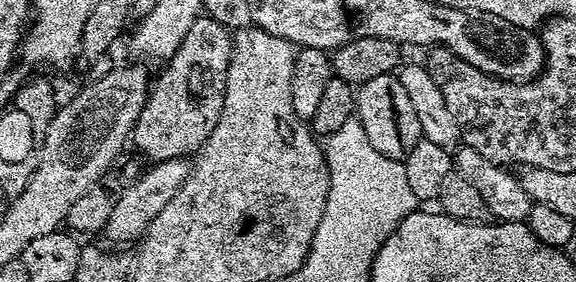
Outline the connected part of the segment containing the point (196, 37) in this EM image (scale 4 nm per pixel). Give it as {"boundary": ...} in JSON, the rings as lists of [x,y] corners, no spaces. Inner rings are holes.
{"boundary":[[[199,17],[187,29],[187,37],[175,49],[172,57],[160,68],[161,76],[152,80],[149,96],[139,113],[139,121],[133,127],[132,146],[137,146],[153,163],[162,163],[168,159],[184,159],[196,156],[201,146],[211,137],[211,129],[223,113],[223,97],[227,85],[227,65],[233,52],[233,36],[230,28],[208,17]]]}

